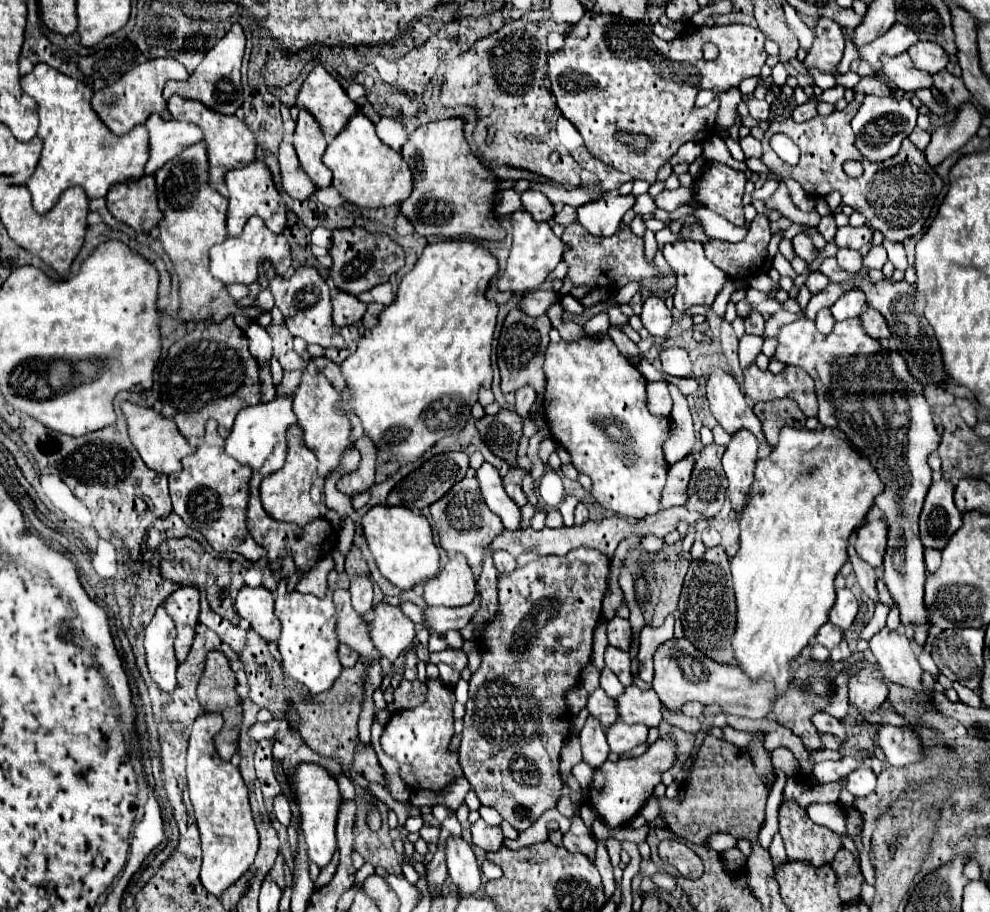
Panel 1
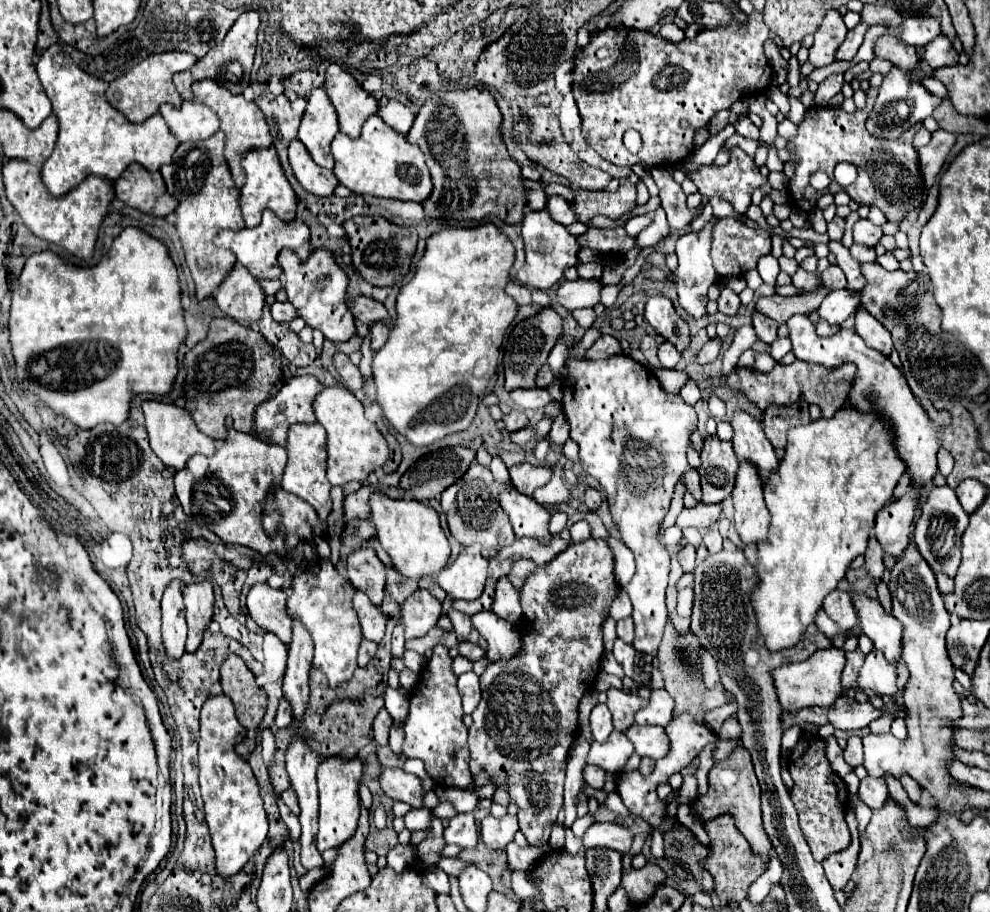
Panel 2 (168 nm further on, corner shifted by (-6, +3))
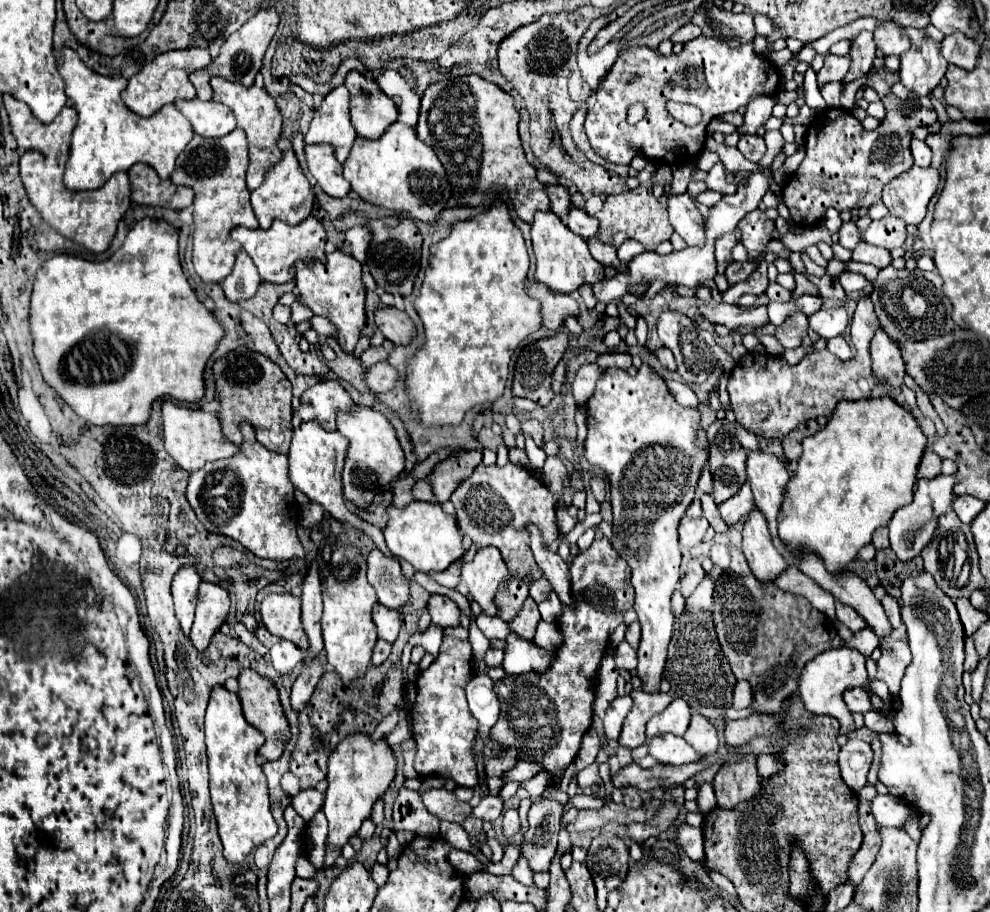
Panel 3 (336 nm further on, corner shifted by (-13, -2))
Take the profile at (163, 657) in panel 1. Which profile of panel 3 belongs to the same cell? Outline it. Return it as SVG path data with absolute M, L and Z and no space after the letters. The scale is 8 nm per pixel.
M192 566L180 568L180 572L176 572L172 580L174 610L184 636L190 636L190 626L194 620L194 608L198 598L198 584L200 584L200 574Z

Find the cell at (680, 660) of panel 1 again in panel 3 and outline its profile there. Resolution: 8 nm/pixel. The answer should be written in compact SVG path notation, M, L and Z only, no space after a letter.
M842 646L842 648L836 648L836 650L822 652L814 660L810 660L804 666L804 670L800 672L800 676L798 676L798 690L796 690L796 694L802 700L804 708L808 712L812 712L812 714L828 714L828 716L834 716L840 722L839 734L841 735L847 735L850 730L854 730L852 728L850 710L842 702L842 694L848 688L869 684L871 690L884 702L884 708L881 711L883 715L891 719L896 714L894 710L890 710L892 708L892 696L889 693L888 687L880 680L872 680L869 678L868 672L864 668L864 660L866 658L858 650L850 650L850 648Z

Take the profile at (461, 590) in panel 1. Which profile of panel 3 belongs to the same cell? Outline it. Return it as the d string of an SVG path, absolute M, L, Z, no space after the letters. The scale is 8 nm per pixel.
M488 546L480 548L472 562L462 566L460 582L464 582L470 590L470 596L482 606L484 614L494 616L496 606L492 604L492 596L496 594L496 588L500 580L508 576L508 568L498 552L498 548Z

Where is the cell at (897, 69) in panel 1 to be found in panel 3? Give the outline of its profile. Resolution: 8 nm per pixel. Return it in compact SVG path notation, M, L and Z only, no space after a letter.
M892 20L882 22L882 26L874 30L874 42L884 56L902 56L910 50L910 38L904 36L904 28Z

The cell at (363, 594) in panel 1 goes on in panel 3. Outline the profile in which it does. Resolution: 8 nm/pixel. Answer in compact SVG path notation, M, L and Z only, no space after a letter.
M378 548L368 554L368 582L378 594L378 602L386 608L400 608L408 602L408 580L402 576L400 564L386 558Z

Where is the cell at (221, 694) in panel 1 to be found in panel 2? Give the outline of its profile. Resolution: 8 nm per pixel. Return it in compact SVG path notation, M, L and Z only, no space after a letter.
M229 655L229 659L221 667L221 685L223 693L231 697L237 719L247 727L249 735L241 747L245 751L253 751L257 741L259 725L267 711L267 693L255 683L255 675L247 669L245 661L239 655Z

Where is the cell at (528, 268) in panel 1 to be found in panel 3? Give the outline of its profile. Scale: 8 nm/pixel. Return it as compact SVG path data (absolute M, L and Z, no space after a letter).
M536 212L532 222L532 246L536 254L536 280L546 284L552 292L570 294L580 284L594 284L604 278L604 266L592 258L586 240L566 228L554 212Z

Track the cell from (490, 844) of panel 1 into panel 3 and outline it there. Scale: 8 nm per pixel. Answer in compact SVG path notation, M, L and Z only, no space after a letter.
M506 810L502 814L502 842L508 844L512 842L514 834L520 830L520 820L518 820L518 810Z

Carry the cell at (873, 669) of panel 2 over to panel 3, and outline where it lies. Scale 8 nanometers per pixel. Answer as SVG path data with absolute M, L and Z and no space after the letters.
M888 640L888 644L880 646L882 658L876 662L876 680L882 680L890 694L896 696L900 692L900 682L904 678L904 670L910 664L910 648L906 640Z

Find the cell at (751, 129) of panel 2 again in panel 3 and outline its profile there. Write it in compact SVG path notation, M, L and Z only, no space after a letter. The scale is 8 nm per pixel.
M758 96L756 100L752 100L752 104L746 106L746 114L744 114L744 124L738 128L740 134L756 134L758 128L772 116L772 108L774 108L776 100L770 96Z

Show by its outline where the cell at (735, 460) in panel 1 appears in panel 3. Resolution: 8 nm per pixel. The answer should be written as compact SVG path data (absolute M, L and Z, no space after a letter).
M756 506L746 518L742 534L742 552L758 580L774 580L782 570L786 570L788 562L772 544L768 524Z

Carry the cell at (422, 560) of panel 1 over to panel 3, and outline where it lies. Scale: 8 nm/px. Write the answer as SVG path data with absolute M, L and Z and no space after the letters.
M412 500L406 508L388 508L388 522L384 528L384 538L390 552L398 558L404 558L418 572L444 572L452 562L462 558L462 534L454 516L446 514L440 504L416 502Z

